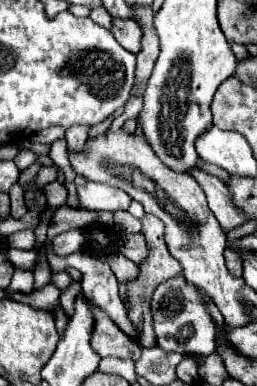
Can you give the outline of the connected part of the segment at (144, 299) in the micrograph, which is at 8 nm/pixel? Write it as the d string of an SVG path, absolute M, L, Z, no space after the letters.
M144 214L142 218L142 234L146 236L146 242L148 242L148 256L138 262L138 278L136 280L128 280L124 282L126 286L126 312L128 312L128 318L130 322L134 322L136 330L138 330L138 342L140 346L144 348L152 348L156 346L156 334L152 330L152 314L150 314L150 296L154 294L156 286L166 282L168 278L176 278L176 276L182 276L182 266L178 266L176 258L172 258L172 254L168 252L168 246L166 246L166 240L164 240L164 226L162 226L162 220L158 220L156 216L152 214Z

